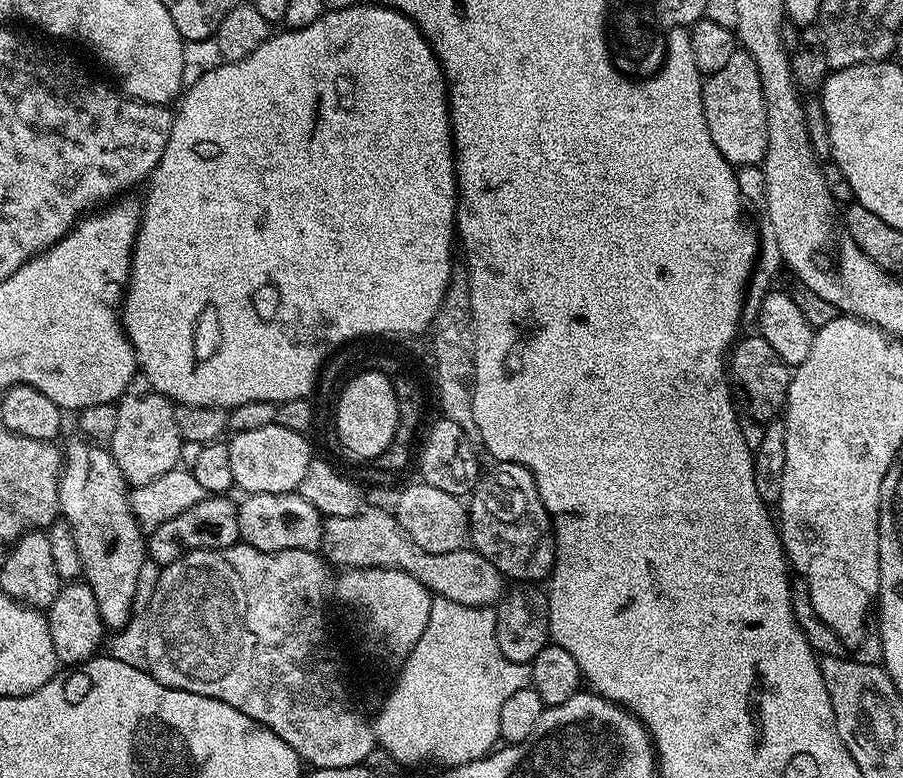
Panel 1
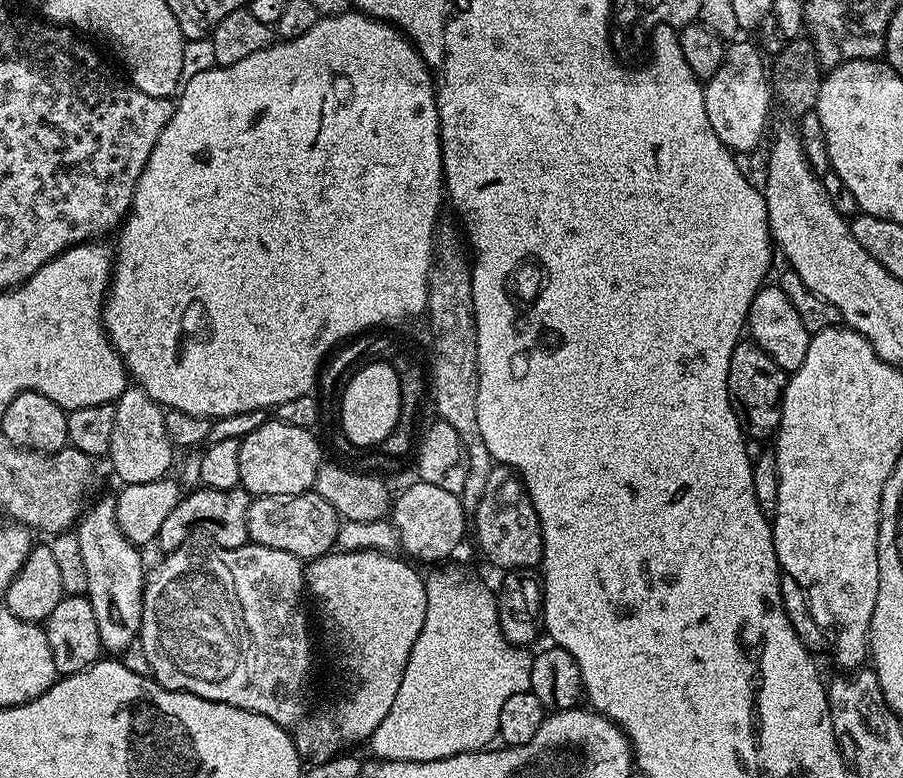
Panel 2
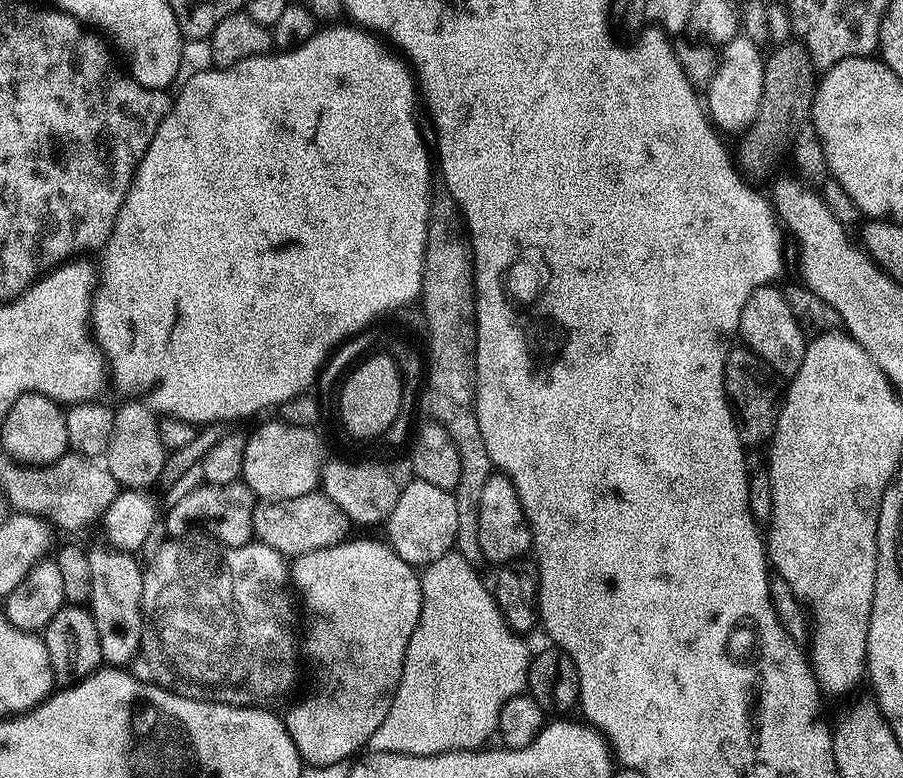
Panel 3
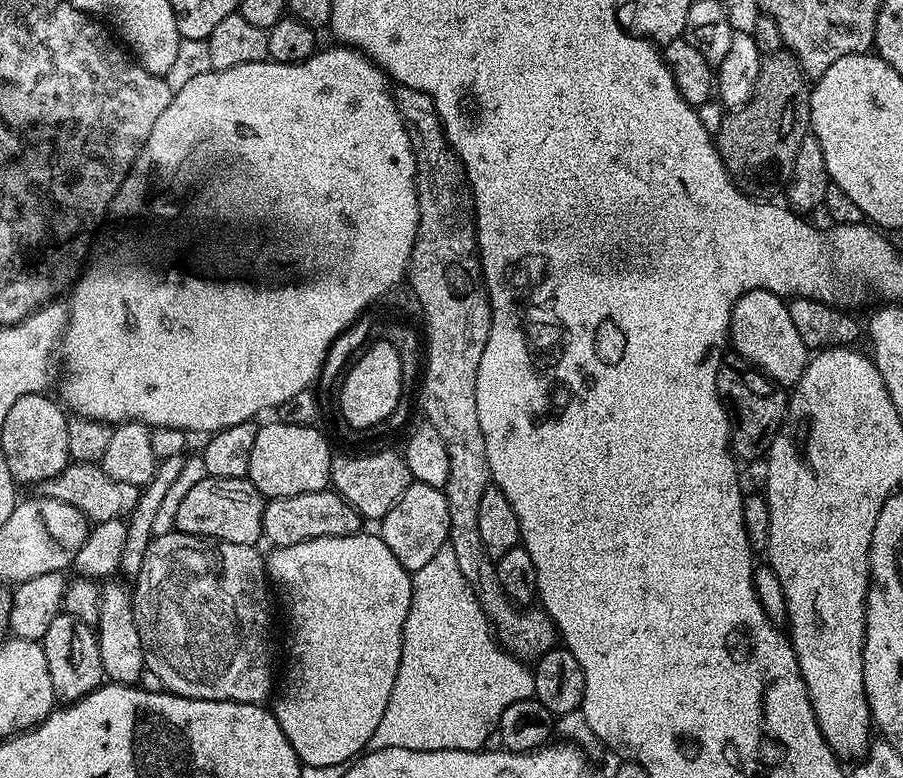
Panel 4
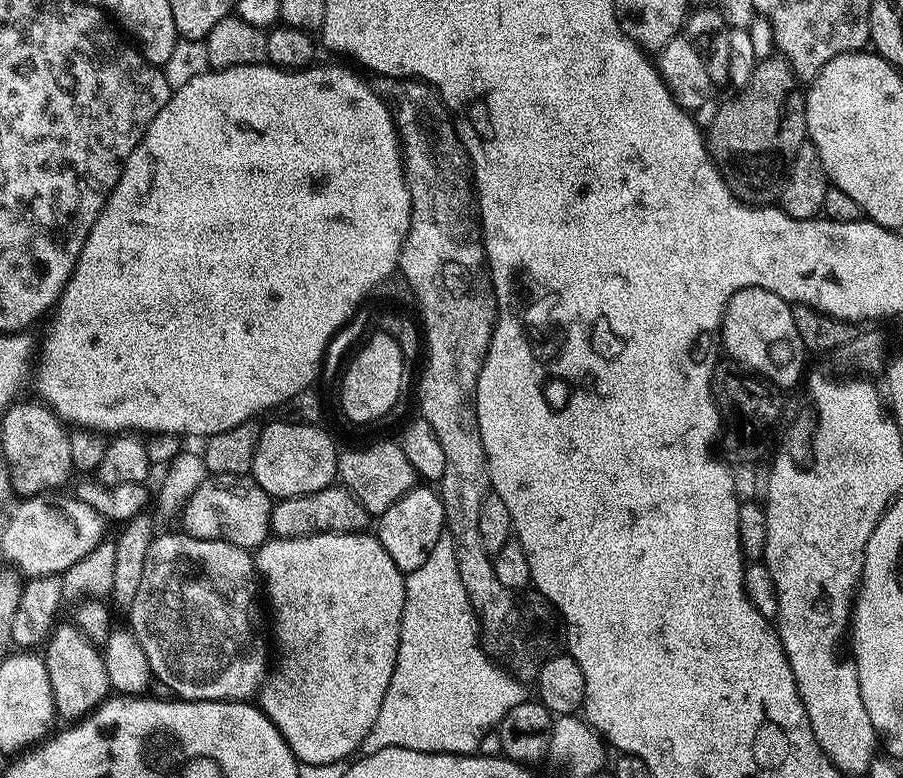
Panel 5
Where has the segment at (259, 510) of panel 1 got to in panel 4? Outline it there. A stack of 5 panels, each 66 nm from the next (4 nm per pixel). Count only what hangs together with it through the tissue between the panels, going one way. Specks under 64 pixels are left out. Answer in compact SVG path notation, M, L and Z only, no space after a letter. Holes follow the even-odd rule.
M334 490L307 492L293 496L277 496L264 505L264 535L269 545L285 548L298 542L327 536L355 536L361 531L362 517L350 502L342 499Z

